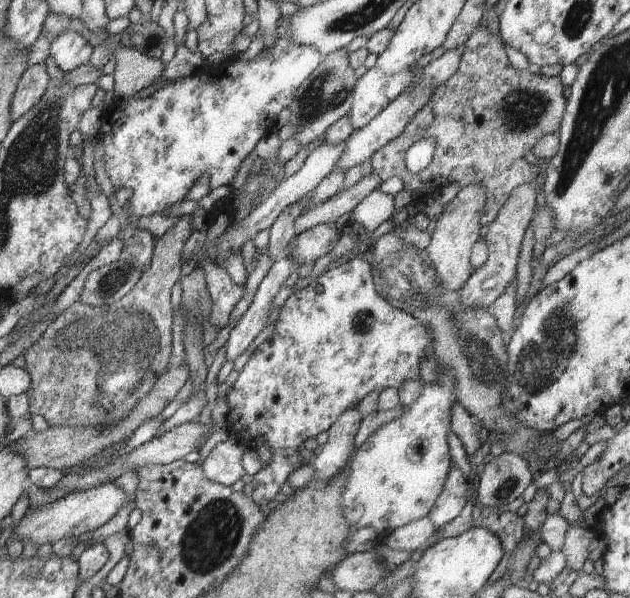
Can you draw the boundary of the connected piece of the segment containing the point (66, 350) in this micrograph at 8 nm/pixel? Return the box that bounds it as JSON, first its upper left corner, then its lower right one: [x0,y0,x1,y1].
[23,215,193,427]

